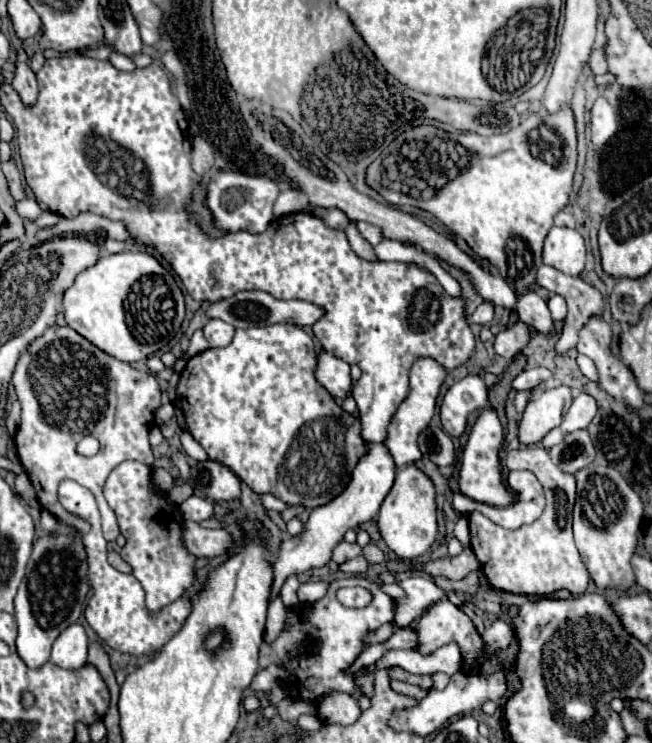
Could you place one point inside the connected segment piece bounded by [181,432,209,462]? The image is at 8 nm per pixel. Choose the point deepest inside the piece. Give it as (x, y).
(191, 447)

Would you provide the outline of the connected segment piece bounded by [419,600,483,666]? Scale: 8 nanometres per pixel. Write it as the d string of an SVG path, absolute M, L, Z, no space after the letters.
M439 600L419 620L419 650L429 654L451 642L461 646L465 666L469 666L483 648L473 622L449 600Z

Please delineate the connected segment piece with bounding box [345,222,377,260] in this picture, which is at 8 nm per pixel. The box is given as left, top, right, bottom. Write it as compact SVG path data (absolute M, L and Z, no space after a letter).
M349 222L349 226L345 228L347 232L347 238L349 238L349 244L353 248L353 252L365 260L377 260L375 252L373 252L373 246L359 234L357 230L357 222Z

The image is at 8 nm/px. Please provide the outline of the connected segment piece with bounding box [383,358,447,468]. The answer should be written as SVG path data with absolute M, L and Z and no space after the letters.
M431 358L417 360L415 366L411 368L411 394L409 394L407 400L403 400L403 404L397 408L395 416L391 418L391 424L387 428L387 440L383 442L387 446L387 450L391 452L395 468L413 464L413 462L417 462L421 458L417 438L419 438L419 432L423 432L423 428L427 428L427 424L433 418L435 398L439 394L439 388L443 384L445 376L447 376L447 372Z

